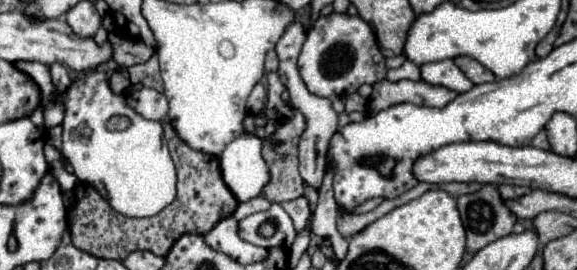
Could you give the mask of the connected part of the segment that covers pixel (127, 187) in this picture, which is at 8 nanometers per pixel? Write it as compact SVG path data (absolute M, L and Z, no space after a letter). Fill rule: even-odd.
M91 71L79 77L61 101L65 103L61 151L79 181L93 185L117 213L127 217L153 217L175 199L177 173L163 139L163 125L133 111L125 95L109 89L105 73ZM113 115L129 117L131 125L125 131L109 131L105 123Z

